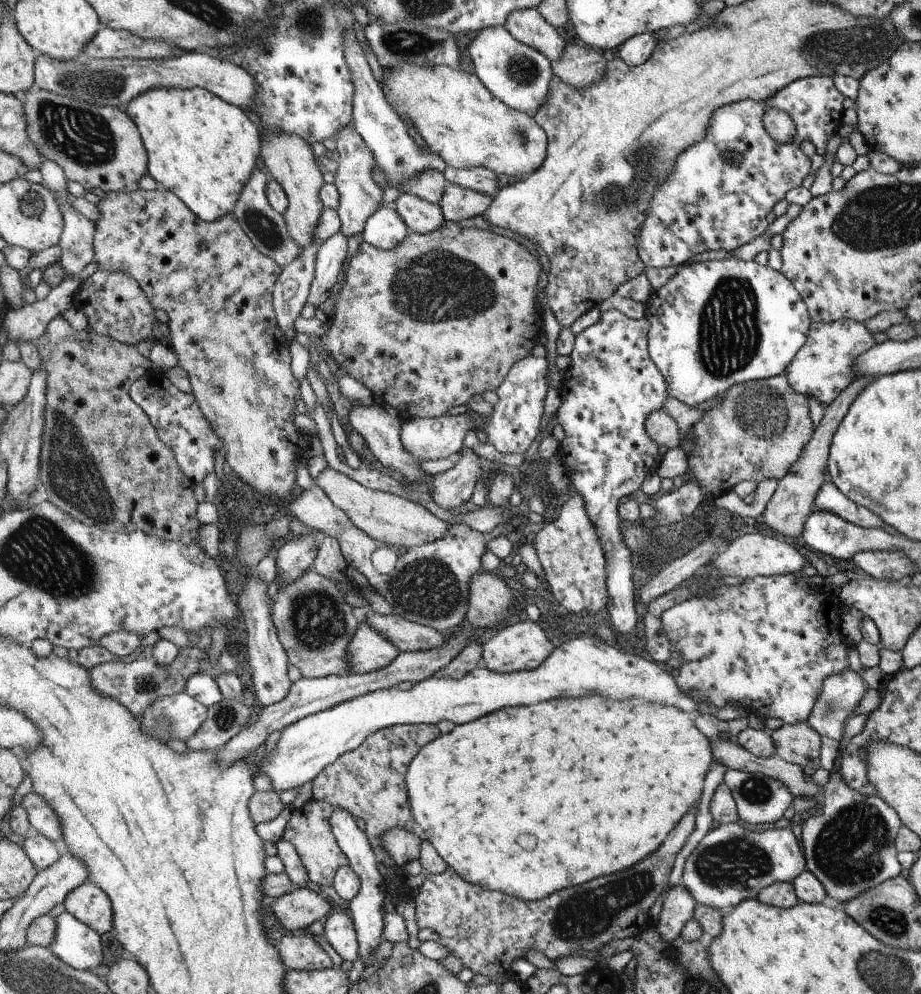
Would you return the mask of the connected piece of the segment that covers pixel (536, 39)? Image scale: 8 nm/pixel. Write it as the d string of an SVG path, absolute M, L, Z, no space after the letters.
M538 9L515 10L503 24L520 42L556 60L562 56L566 41Z

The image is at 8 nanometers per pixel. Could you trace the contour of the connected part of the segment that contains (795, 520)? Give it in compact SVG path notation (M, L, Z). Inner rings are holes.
M861 377L852 381L825 410L823 419L814 430L814 436L810 444L806 446L804 454L791 466L788 474L782 477L773 491L772 498L768 501L765 512L762 514L762 524L767 524L773 530L786 536L801 536L806 519L815 511L815 500L817 499L820 488L823 487L824 474L827 470L827 460L829 448L840 422L848 412L850 405L858 396L858 393L875 377Z

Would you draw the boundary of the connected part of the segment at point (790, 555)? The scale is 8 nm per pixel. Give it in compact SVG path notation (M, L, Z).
M755 533L739 536L732 540L728 545L728 549L716 554L714 559L706 566L708 569L712 568L719 571L720 575L740 576L740 578L745 579L746 577L799 574L799 571L807 564L811 565L811 562L800 554L796 546L780 542L774 537Z

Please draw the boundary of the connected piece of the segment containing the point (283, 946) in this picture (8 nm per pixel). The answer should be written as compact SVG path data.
M288 935L276 946L288 971L331 969L335 965L312 935Z

